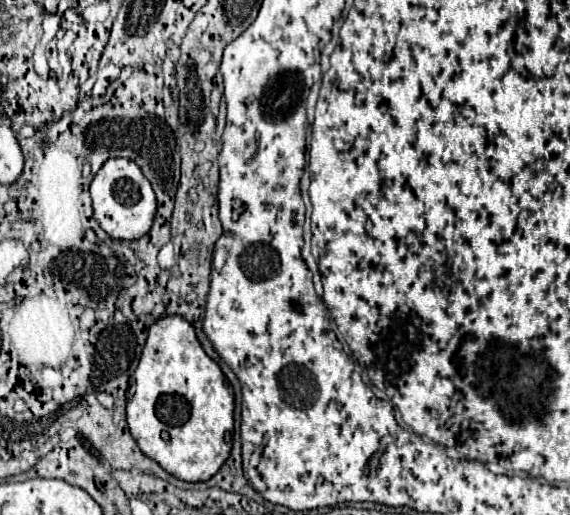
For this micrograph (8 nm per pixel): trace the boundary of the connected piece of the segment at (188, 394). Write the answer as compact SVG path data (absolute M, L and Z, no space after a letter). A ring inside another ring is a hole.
M180 315L160 317L148 333L138 369L132 375L132 385L128 389L126 421L132 437L136 439L140 451L154 459L160 467L182 481L208 481L230 457L232 445L224 439L226 431L234 427L234 389L224 377L218 363L214 363L196 339L194 327ZM162 431L170 433L170 441L162 439Z

